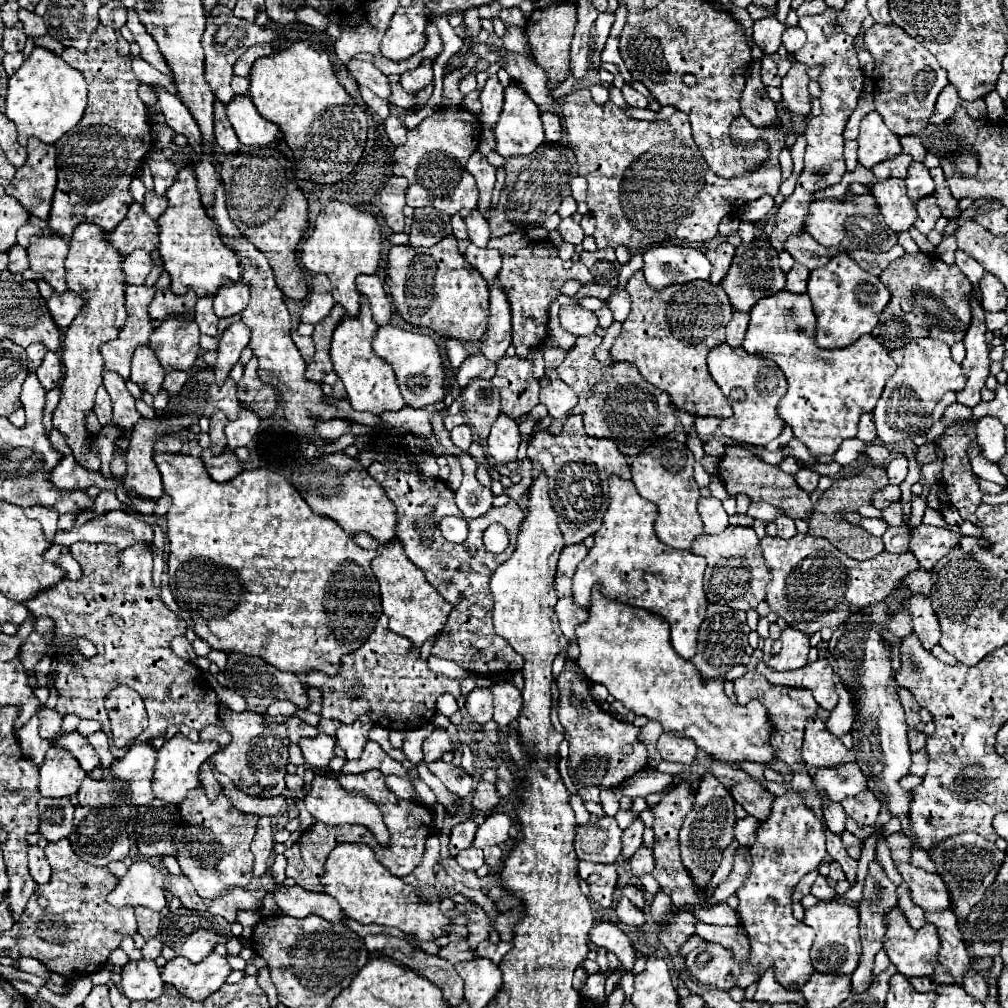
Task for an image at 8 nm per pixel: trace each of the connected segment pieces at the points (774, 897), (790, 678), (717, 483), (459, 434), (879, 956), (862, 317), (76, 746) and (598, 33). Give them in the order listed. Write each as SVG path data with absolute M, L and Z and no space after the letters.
M789 790L773 802L773 810L767 822L759 824L757 840L749 848L751 870L737 890L739 898L739 918L741 926L751 938L749 964L741 966L741 976L737 978L739 988L747 988L759 982L767 968L775 970L775 980L783 986L801 988L813 974L809 948L815 938L815 930L793 918L791 894L797 882L817 866L827 856L825 852L825 824L815 816L815 812L805 804L801 792Z
M817 660L813 664L807 664L799 670L787 670L787 672L775 672L767 668L763 662L756 667L759 674L763 674L771 684L787 684L789 688L807 688L815 694L815 700L821 708L833 710L837 704L837 692L835 692L835 680L833 680L833 668L829 660Z
M715 474L715 476L711 476L709 490L711 490L711 494L713 494L715 498L719 498L719 500L729 498L729 494L727 494L727 490L725 490L725 486L723 486L723 482L721 482L721 478L719 478L717 474Z
M461 424L461 426L453 428L453 430L451 430L451 440L453 440L453 444L455 444L455 446L459 446L459 448L467 450L467 448L471 446L471 442L473 442L471 428L469 428L467 424Z
M879 951L876 954L875 957L875 963L874 963L874 968L873 968L873 973L872 973L872 980L880 973L885 971L888 966L890 965L890 960L889 957L887 956L887 953L885 951Z
M837 254L829 264L813 270L807 282L807 294L817 316L815 344L819 348L845 348L857 338L871 334L879 322L879 314L889 302L889 290L879 276L865 272L847 254Z
M71 732L67 736L61 736L55 746L63 746L65 750L69 750L81 764L81 768L89 774L95 768L101 768L101 760L97 756L97 752L93 750L93 746L79 734L79 732Z
M599 14L599 18L595 20L595 34L593 34L593 54L591 54L591 68L599 70L601 66L601 52L605 48L605 42L609 38L609 30L611 24L615 22L615 14Z

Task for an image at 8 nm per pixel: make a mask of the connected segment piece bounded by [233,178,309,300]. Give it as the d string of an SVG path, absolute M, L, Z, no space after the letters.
M293 178L287 180L287 198L283 198L283 204L279 206L279 210L275 210L275 214L271 214L271 218L267 218L263 226L247 226L247 222L233 222L233 224L241 230L241 234L253 246L257 246L269 258L279 290L291 300L303 300L307 296L307 282L297 262L297 244L301 242L303 238L301 234L307 230L309 222L307 222L307 200L303 192L297 188L295 180Z

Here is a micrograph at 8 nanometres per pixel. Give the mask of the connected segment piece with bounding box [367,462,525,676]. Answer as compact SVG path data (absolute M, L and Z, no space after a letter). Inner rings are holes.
M371 464L367 468L371 478L379 482L379 486L387 492L387 498L395 504L397 526L395 536L401 542L405 554L413 564L417 564L431 586L453 606L445 630L437 636L437 642L431 650L433 656L453 660L471 672L481 676L497 676L507 672L517 672L523 666L523 658L509 646L507 640L495 634L491 616L493 616L493 596L489 592L489 580L493 572L503 564L513 552L519 534L519 526L523 522L525 512L519 504L510 500L503 508L491 508L487 514L467 520L469 522L469 538L461 544L451 544L441 536L439 522L445 516L461 516L455 506L455 494L447 488L447 484L439 478L427 478L421 472L401 472L395 464ZM493 524L505 524L509 534L509 545L503 554L491 554L483 546L483 532Z

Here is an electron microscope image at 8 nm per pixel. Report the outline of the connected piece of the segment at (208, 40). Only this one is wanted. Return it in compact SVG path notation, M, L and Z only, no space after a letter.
M213 16L207 22L205 34L203 34L203 50L205 50L205 80L211 86L215 98L223 104L231 102L231 98L235 96L235 92L231 90L231 78L233 78L233 64L237 62L237 58L249 50L255 44L261 42L271 42L275 40L275 32L271 28L261 28L257 24L251 24L243 18L235 18L235 16Z

